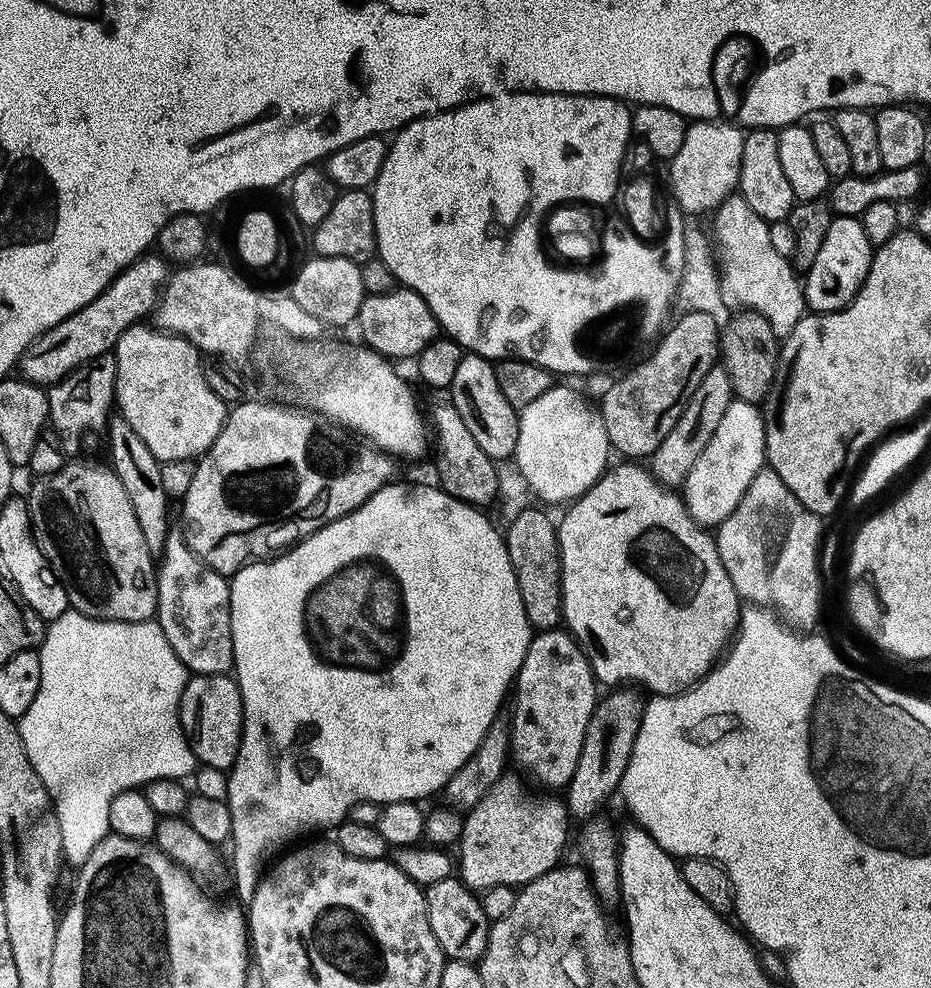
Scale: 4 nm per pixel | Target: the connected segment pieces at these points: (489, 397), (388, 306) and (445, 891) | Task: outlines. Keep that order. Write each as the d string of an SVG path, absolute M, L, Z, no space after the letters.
M473 352L464 355L454 373L450 395L458 414L462 414L462 422L466 422L466 427L470 429L474 442L478 442L478 447L491 460L503 462L504 459L508 460L514 456L520 417L517 408L506 402L506 397L498 386L496 364L493 361Z
M397 286L386 294L365 295L354 324L360 327L359 339L367 347L393 362L411 361L419 356L420 351L430 341L437 339L441 331L440 323L434 318L430 306L426 306L426 302L414 289L403 286Z
M455 875L427 885L424 897L430 930L434 930L434 938L438 938L438 946L442 946L445 957L448 960L479 961L484 955L490 923L484 913L481 897L469 890Z

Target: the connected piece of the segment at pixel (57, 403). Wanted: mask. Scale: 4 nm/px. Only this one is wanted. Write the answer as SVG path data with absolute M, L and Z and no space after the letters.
M109 354L94 358L90 363L74 369L69 376L62 378L56 384L47 389L48 415L51 427L56 427L55 439L59 447L69 457L76 458L81 454L92 454L96 447L103 445L106 440L108 421L114 412L114 401L116 398L116 358Z

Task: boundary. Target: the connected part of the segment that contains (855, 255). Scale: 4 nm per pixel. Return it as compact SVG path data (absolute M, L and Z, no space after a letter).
M836 216L830 230L826 230L826 239L814 258L814 266L802 280L804 303L812 312L837 312L847 308L858 290L864 285L866 274L872 265L874 246L862 230L862 222L855 216Z

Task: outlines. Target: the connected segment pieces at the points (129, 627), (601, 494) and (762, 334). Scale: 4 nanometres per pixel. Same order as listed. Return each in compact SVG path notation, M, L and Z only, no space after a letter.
M69 610L47 625L44 639L38 645L38 654L41 681L30 708L26 710L26 714L19 717L20 737L23 738L23 745L26 746L27 757L30 758L35 772L42 778L52 799L52 807L56 810L58 826L62 834L62 846L64 847L63 859L69 865L74 860L81 860L84 864L86 858L90 858L90 850L94 850L94 846L98 846L98 842L102 842L102 838L106 838L110 834L110 806L118 793L132 789L143 789L146 784L152 783L156 779L183 781L184 776L188 778L196 772L198 761L180 724L180 699L190 673L178 658L178 654L174 654L170 642L166 642L166 634L162 634L160 623L152 618L147 620L96 620L92 616Z
M620 462L617 468L614 466L609 467L604 472L603 476L596 481L596 483L585 492L584 495L577 497L567 505L568 513L561 518L560 524L558 520L558 527L556 528L556 546L558 549L558 555L560 557L560 610L562 613L562 624L567 631L572 633L572 637L578 642L578 646L584 652L584 656L587 658L590 666L592 667L592 673L596 676L597 685L604 686L604 684L612 684L608 686L639 686L641 689L649 688L652 694L656 696L679 696L681 692L688 691L693 684L697 684L703 676L721 659L722 653L726 648L726 640L724 644L724 632L729 634L735 633L740 627L740 614L742 611L742 597L740 591L734 586L734 582L730 582L730 574L726 574L726 566L722 566L722 558L718 554L716 549L716 541L713 533L709 531L707 527L697 524L696 520L691 514L691 511L683 499L673 489L665 488L663 484L659 484L654 477L652 477L651 471L647 467L639 468L639 463L636 462Z
M740 310L729 324L723 325L720 334L720 354L722 366L727 369L732 379L732 390L735 399L745 400L760 406L767 401L768 393L776 380L776 370L780 362L780 344L770 330L770 322L757 312Z

